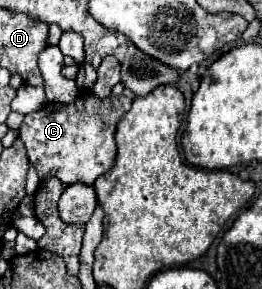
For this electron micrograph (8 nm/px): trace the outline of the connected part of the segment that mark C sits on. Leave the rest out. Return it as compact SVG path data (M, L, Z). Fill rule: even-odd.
M88 94L78 96L70 104L46 104L42 110L24 116L18 138L24 142L38 178L42 182L58 178L64 186L76 182L92 186L94 180L114 164L114 130L126 110L130 110L130 102L126 96L100 100Z

